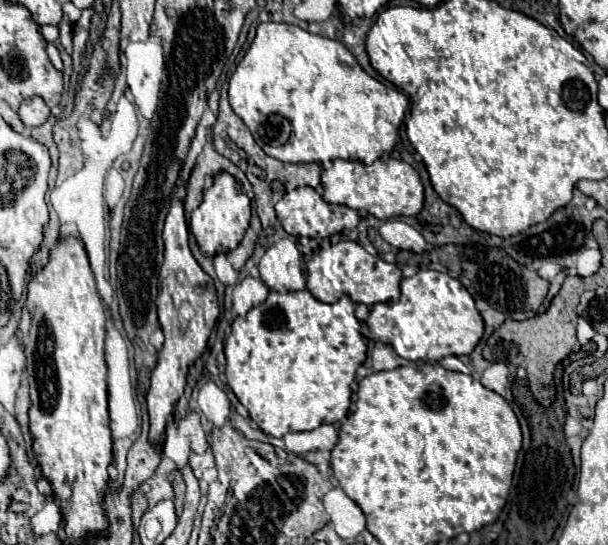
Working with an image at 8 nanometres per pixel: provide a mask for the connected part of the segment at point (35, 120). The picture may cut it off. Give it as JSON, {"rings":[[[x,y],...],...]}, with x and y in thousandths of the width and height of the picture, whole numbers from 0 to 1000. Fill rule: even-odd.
{"rings":[[[51,180],[51,183],[38,183],[38,191],[31,194],[31,217],[38,224],[38,231],[54,235],[54,231],[67,231],[77,217],[81,217],[81,198],[77,191],[71,191],[71,183],[64,180]]]}

